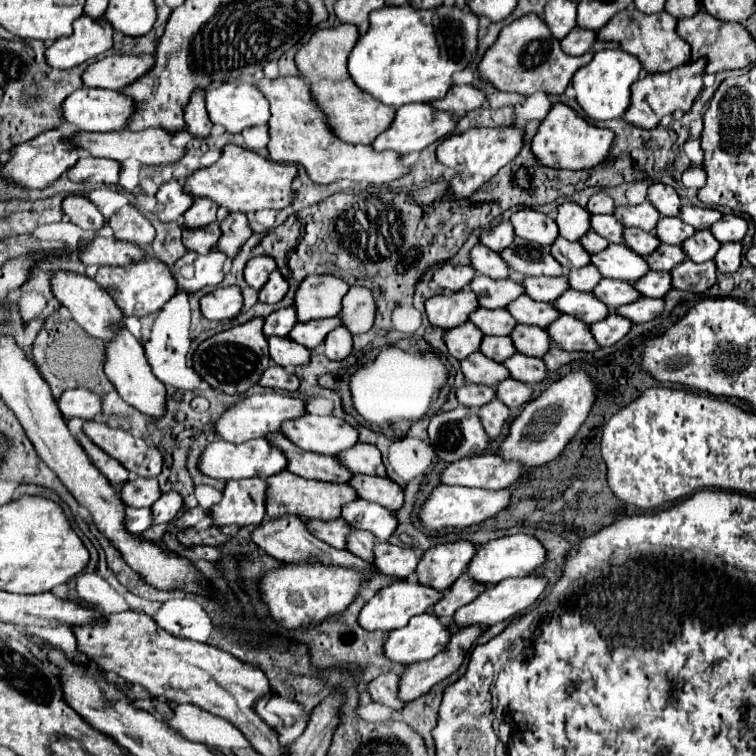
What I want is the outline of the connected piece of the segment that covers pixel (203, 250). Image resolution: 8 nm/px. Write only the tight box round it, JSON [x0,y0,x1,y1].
[182,222,220,254]

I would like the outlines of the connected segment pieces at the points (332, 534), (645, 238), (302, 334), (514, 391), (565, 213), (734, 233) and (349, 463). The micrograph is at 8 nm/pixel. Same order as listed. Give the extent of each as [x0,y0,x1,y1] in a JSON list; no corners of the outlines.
[[306,518,352,550],[624,228,660,256],[288,316,342,350],[496,378,532,410],[556,202,590,240],[710,214,748,244],[340,442,386,476]]

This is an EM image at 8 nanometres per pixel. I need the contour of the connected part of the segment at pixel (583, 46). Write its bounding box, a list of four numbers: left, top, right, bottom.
[560,28,618,56]

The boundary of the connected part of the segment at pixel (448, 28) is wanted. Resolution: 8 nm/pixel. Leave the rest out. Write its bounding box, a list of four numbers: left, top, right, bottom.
[348,6,478,106]

